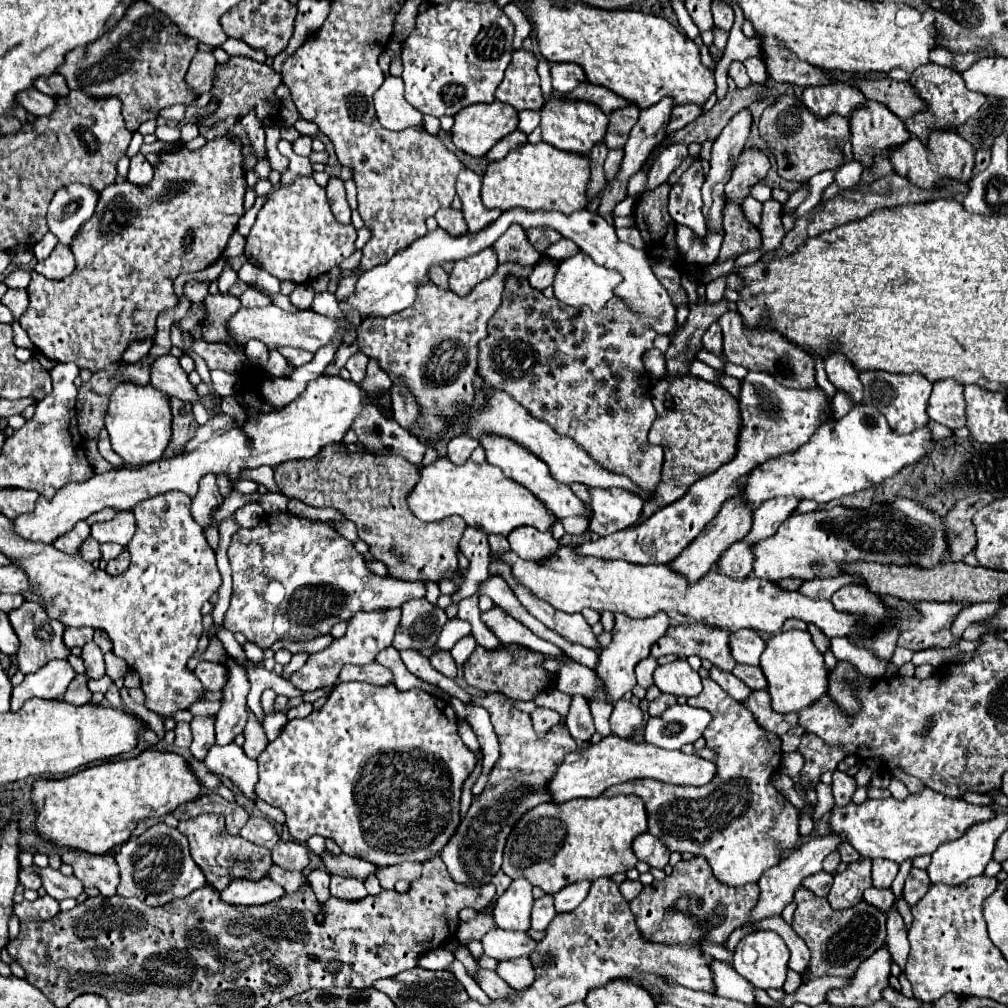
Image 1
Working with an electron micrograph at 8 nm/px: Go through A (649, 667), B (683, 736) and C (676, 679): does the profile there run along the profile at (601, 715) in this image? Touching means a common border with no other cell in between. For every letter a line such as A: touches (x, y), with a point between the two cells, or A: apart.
A: apart
B: apart
C: apart

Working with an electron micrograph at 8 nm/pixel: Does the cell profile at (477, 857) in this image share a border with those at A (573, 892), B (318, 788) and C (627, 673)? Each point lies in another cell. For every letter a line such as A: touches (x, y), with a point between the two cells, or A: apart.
A: apart
B: touches (450, 838)
C: apart

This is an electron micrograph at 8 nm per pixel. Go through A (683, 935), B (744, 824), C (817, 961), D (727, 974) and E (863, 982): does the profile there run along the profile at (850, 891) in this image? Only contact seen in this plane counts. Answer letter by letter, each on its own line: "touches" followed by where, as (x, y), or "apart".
A: apart
B: apart
C: touches (840, 909)
D: apart
E: apart

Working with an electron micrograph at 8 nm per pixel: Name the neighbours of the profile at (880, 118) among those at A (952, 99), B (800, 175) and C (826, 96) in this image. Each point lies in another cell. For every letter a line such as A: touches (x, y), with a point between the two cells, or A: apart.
A: touches (906, 128)
B: touches (849, 128)
C: touches (857, 108)

